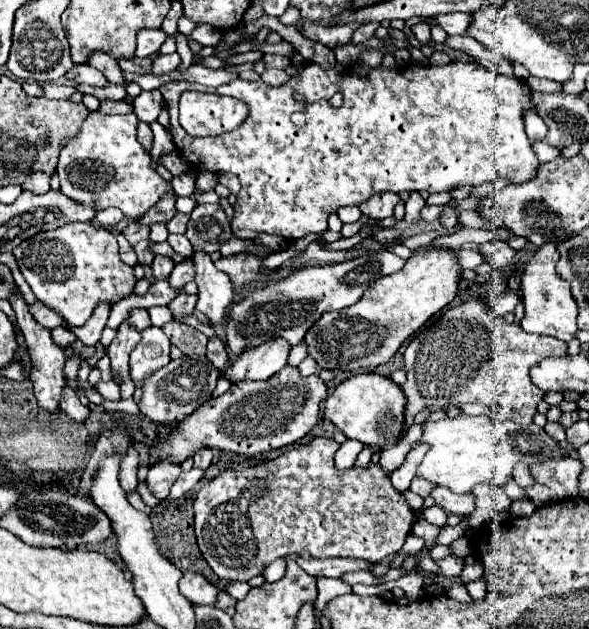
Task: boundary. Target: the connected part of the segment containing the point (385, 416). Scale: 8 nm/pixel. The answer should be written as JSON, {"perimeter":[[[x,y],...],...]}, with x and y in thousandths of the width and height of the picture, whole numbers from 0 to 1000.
{"perimeter":[[[599,595],[569,614],[552,636],[552,661],[589,693],[610,700],[620,709],[667,709],[684,693],[681,661],[688,645],[688,626],[674,610],[643,595]]]}

